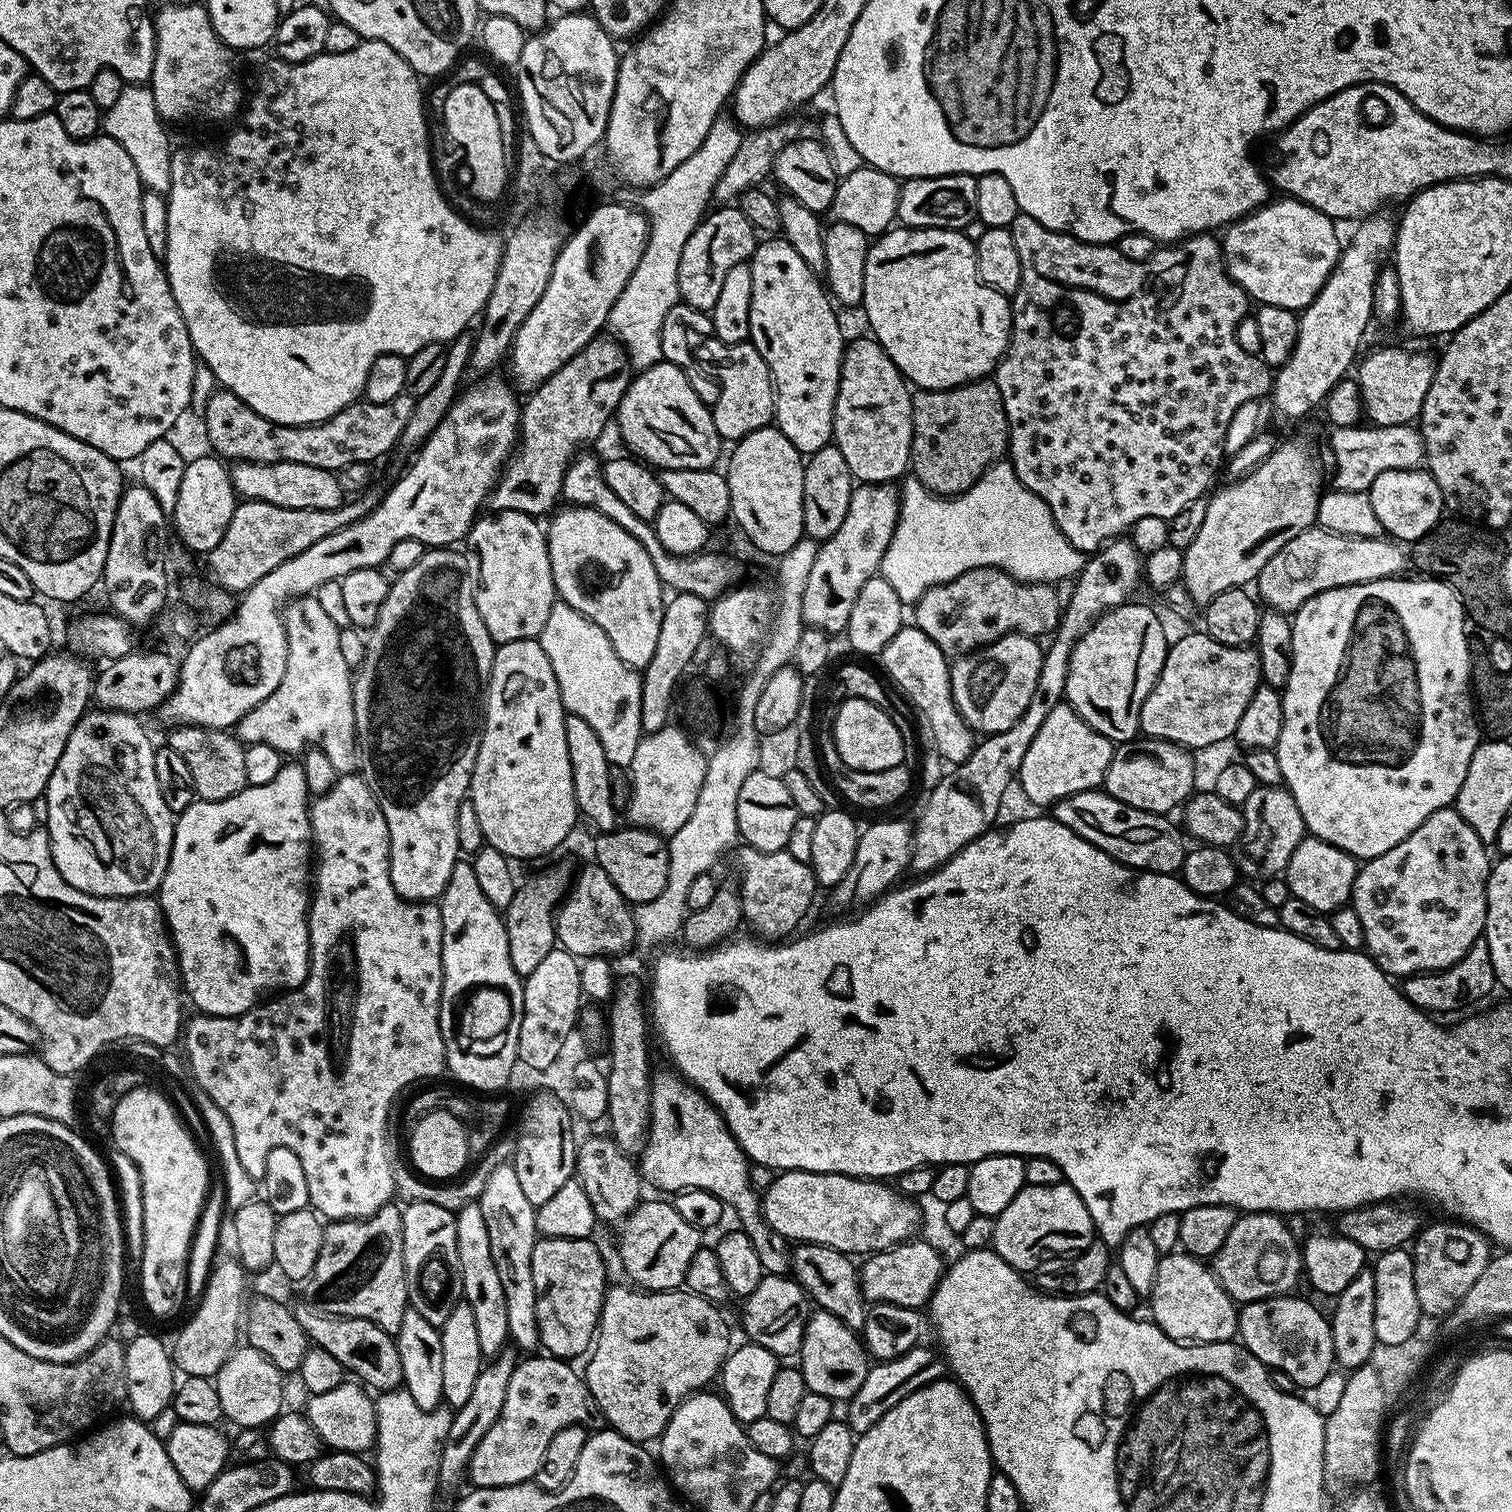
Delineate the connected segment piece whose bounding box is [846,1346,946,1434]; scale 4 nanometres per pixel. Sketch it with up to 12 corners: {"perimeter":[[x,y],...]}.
{"perimeter":[[935,1347],[869,1367],[846,1402],[853,1434],[945,1375]]}

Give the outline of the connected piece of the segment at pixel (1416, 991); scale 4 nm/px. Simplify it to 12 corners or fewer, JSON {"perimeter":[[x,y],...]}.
{"perimeter":[[1483,938],[1454,966],[1403,981],[1421,1012],[1456,1012],[1497,987]]}

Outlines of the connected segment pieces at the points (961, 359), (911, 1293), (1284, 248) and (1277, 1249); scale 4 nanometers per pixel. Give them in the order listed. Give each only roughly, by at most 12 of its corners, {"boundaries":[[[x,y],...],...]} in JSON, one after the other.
{"boundaries":[[[950,228],[869,243],[864,316],[917,389],[991,377],[1009,297]],[[906,1240],[859,1265],[865,1301],[917,1310],[946,1260]],[[1276,199],[1223,229],[1253,301],[1303,310],[1336,268],[1326,214]],[[1277,1213],[1237,1217],[1210,1267],[1233,1301],[1291,1293],[1303,1255]]]}

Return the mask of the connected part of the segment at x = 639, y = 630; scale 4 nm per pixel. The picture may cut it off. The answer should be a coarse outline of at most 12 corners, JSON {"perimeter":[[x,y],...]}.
{"perimeter":[[564,506],[546,524],[557,597],[622,662],[654,658],[666,592],[634,534]]}

